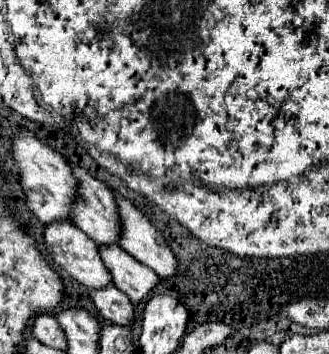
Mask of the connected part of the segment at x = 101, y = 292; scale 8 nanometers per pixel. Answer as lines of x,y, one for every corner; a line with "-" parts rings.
105,285
103,289
89,289
89,295
103,319
117,323
117,325
131,323
135,309
129,297
123,291
119,291
115,285

